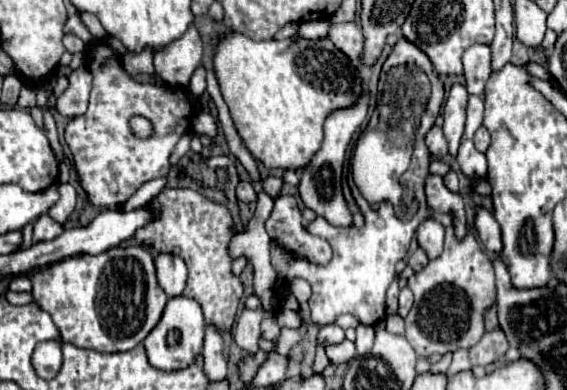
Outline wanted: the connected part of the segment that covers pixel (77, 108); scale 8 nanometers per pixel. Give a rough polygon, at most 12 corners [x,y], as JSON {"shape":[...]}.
{"shape":[[87,66],[69,76],[57,98],[61,116],[85,114],[91,80]]}

